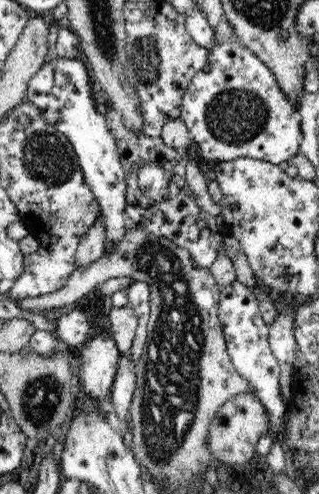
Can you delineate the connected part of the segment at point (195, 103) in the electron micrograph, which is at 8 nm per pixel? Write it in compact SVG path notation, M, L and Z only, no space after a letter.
M234 36L230 42L209 49L207 67L199 70L191 80L181 104L180 118L191 133L196 157L212 164L249 157L279 165L300 153L302 128L296 104L282 92L271 69L245 49Z

